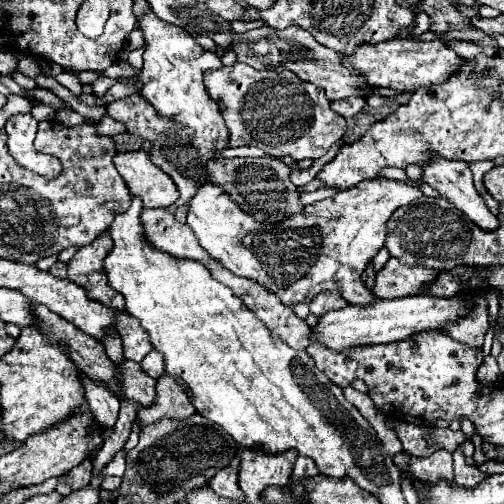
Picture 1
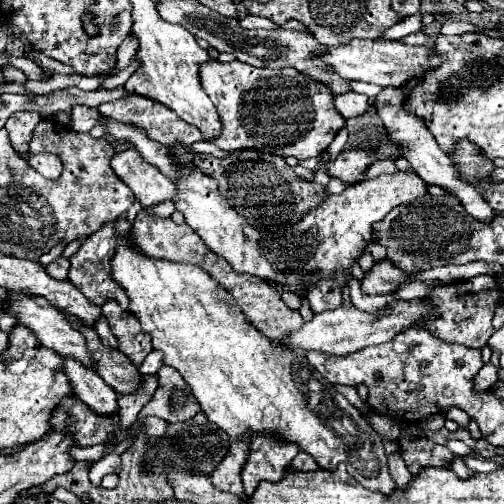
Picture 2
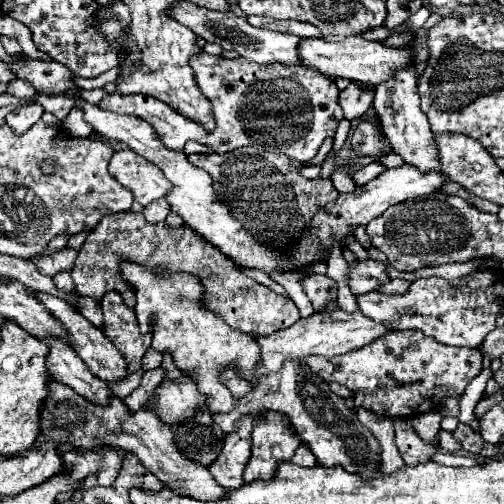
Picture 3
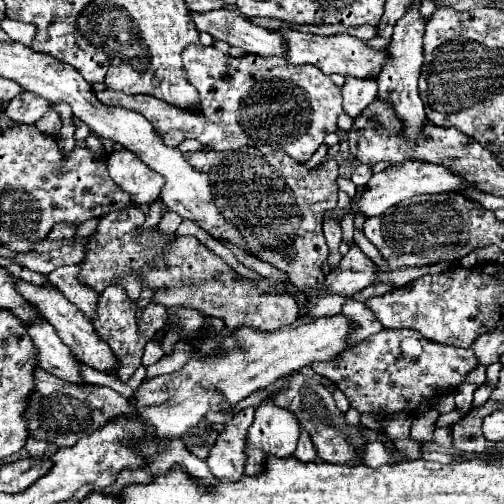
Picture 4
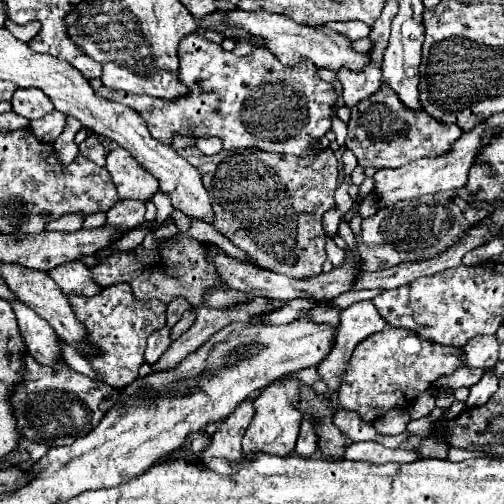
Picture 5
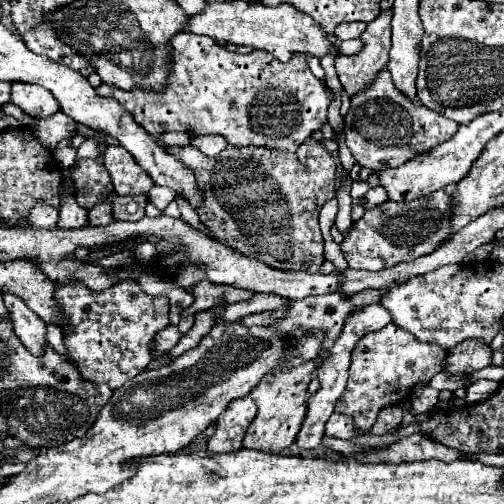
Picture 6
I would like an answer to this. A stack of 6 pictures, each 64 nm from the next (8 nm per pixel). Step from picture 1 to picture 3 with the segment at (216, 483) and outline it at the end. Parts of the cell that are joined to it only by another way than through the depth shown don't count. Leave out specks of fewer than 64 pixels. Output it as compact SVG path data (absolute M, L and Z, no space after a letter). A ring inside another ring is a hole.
M242 416L236 420L236 430L224 436L222 452L210 464L210 472L222 488L238 488L242 484L242 472L250 458L252 422L252 416Z

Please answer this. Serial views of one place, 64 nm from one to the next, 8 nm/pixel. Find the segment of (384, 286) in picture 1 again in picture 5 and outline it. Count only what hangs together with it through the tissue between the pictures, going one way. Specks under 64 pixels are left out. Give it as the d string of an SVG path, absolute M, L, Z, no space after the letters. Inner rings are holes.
M204 244L204 252L208 256L208 262L216 266L216 272L220 276L220 280L224 280L226 286L234 288L234 290L242 290L246 292L250 298L254 296L266 296L272 300L290 300L290 298L310 298L310 300L334 300L336 296L340 296L342 292L350 290L354 276L360 272L358 264L352 264L352 258L346 258L342 266L332 268L328 274L318 274L312 278L288 278L284 274L254 266L250 262L238 260L230 254L226 254L222 248L218 248L216 244Z

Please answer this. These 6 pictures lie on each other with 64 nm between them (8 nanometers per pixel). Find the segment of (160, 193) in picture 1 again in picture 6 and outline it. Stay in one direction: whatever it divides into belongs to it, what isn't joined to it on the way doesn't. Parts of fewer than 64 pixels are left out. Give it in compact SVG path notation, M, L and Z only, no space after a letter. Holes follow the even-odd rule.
M104 146L102 160L112 178L114 190L120 196L142 194L142 192L148 194L148 190L154 186L152 178L136 164L130 152L124 150L122 146Z

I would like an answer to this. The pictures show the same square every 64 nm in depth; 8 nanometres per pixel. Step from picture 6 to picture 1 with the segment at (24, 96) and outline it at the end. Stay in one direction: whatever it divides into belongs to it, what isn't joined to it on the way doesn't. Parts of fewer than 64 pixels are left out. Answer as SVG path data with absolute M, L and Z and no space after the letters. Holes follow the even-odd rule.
M16 114L6 122L6 134L8 134L8 150L18 160L20 166L46 176L54 178L60 176L62 164L54 156L42 156L34 150L32 142L36 136L38 120L32 114Z

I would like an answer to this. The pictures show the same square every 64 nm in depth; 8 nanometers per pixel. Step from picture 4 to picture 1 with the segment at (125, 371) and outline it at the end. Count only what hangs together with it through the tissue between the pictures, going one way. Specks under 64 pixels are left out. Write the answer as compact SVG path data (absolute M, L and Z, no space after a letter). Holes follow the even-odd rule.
M114 312L114 330L122 338L124 358L142 362L142 358L152 350L148 332L144 332L140 322L134 316L128 316L128 312Z

